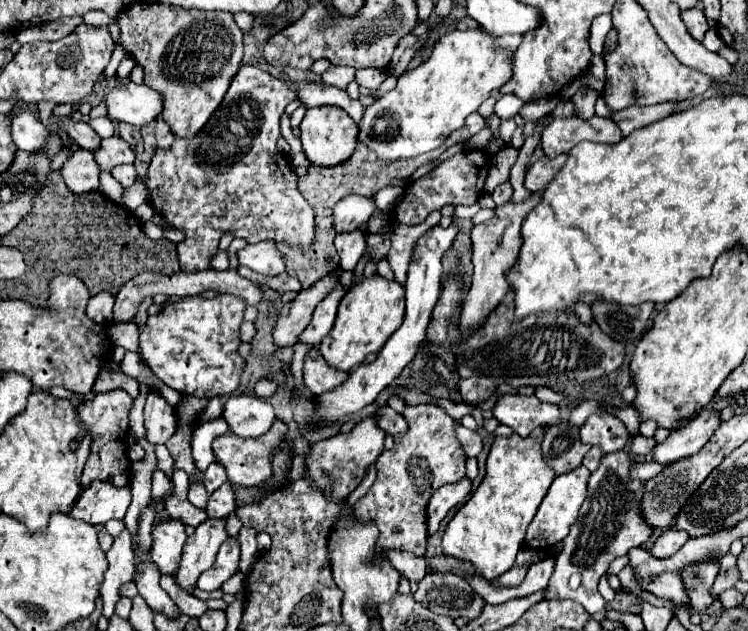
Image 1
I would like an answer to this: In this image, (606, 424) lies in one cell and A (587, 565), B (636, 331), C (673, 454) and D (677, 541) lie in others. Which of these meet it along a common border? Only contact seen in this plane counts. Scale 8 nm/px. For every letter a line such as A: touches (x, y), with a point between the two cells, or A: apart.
A: touches (615, 451)
B: apart
C: apart
D: apart

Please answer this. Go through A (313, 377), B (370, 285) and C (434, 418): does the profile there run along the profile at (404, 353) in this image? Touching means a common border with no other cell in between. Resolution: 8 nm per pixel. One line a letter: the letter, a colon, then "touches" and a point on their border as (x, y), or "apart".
A: touches (337, 387)
B: touches (402, 319)
C: apart

